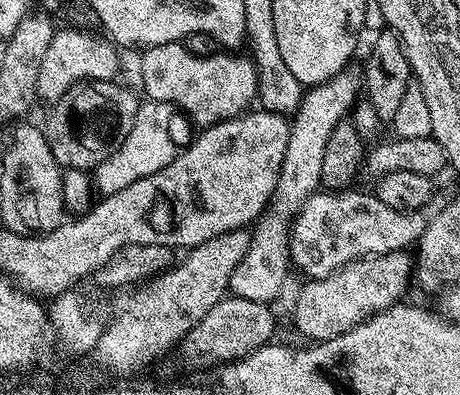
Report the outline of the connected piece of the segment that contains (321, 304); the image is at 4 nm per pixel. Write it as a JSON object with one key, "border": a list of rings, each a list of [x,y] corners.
{"border":[[[407,251],[391,252],[381,256],[368,256],[365,260],[355,260],[344,268],[339,268],[321,280],[309,279],[308,285],[296,296],[296,305],[292,308],[292,320],[296,328],[305,336],[308,342],[323,342],[334,336],[341,336],[352,328],[357,328],[363,320],[368,320],[374,314],[386,310],[390,306],[401,303],[405,299],[404,291],[408,288],[408,280],[414,276],[414,260]]]}

